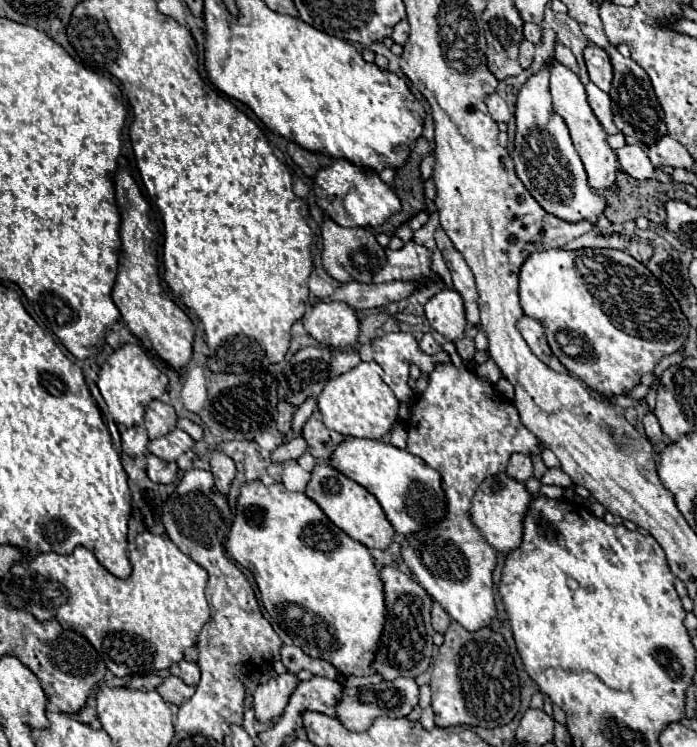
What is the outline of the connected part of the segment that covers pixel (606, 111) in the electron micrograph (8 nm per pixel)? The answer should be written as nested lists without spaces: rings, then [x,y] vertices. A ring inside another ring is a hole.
[[[587,84],[587,102],[595,114],[595,118],[601,122],[601,126],[605,128],[607,134],[617,134],[619,130],[613,126],[613,114],[611,114],[611,102],[609,102],[609,94],[605,94],[603,90],[599,90],[595,84]]]

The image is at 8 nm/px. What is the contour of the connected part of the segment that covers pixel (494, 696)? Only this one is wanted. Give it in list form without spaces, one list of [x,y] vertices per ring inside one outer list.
[[[451,622],[435,660],[431,690],[435,724],[441,728],[465,724],[497,728],[509,724],[519,712],[519,678],[515,664],[507,642],[491,628],[467,632],[461,624]]]

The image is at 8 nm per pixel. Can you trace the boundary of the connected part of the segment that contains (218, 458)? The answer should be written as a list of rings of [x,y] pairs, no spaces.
[[[213,450],[211,452],[211,474],[215,478],[215,488],[221,492],[221,494],[227,494],[229,492],[229,486],[231,486],[231,480],[235,478],[235,462],[219,452],[219,450]]]

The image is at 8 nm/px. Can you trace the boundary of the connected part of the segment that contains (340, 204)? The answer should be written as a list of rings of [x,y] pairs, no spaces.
[[[335,160],[329,168],[319,170],[313,190],[319,198],[317,206],[343,228],[377,228],[401,210],[397,194],[379,178],[379,174],[369,174],[349,160]]]

